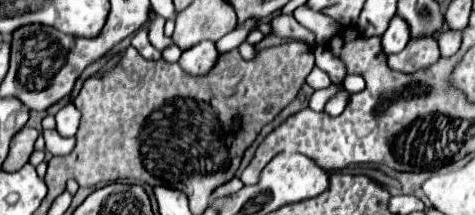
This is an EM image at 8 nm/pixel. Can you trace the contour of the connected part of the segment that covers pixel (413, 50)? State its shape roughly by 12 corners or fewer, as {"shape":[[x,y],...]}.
{"shape":[[434,37],[410,41],[388,57],[394,71],[414,73],[440,59]]}

